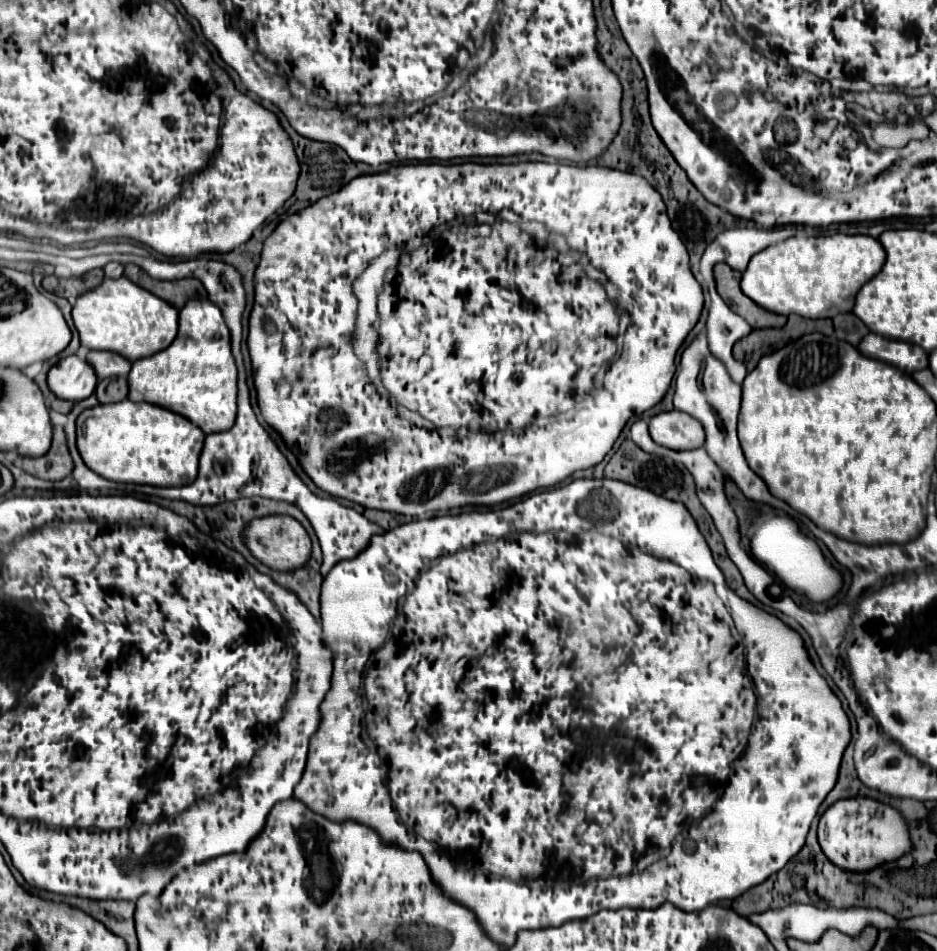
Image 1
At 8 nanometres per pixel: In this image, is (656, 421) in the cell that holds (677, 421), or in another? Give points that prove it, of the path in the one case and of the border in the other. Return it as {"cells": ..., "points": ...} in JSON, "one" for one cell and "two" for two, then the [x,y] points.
{"cells":"one","points":[[667,419]]}

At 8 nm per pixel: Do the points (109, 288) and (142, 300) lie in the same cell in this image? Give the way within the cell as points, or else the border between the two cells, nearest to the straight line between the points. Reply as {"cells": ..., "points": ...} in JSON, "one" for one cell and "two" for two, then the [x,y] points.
{"cells":"one","points":[[131,301]]}

